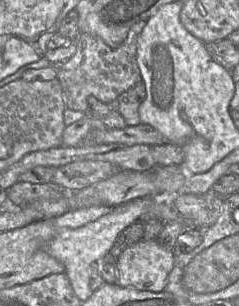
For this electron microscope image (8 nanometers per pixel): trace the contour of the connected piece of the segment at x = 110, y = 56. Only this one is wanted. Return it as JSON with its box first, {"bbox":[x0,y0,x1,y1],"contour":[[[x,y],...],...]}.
{"bbox":[57,21,146,112],"contour":[[[146,21],[134,24],[123,43],[117,48],[109,47],[101,38],[80,33],[76,40],[76,52],[66,62],[59,65],[57,78],[61,84],[65,107],[73,111],[84,112],[90,96],[107,105],[115,105],[123,92],[141,82],[137,64],[137,42]]]}

